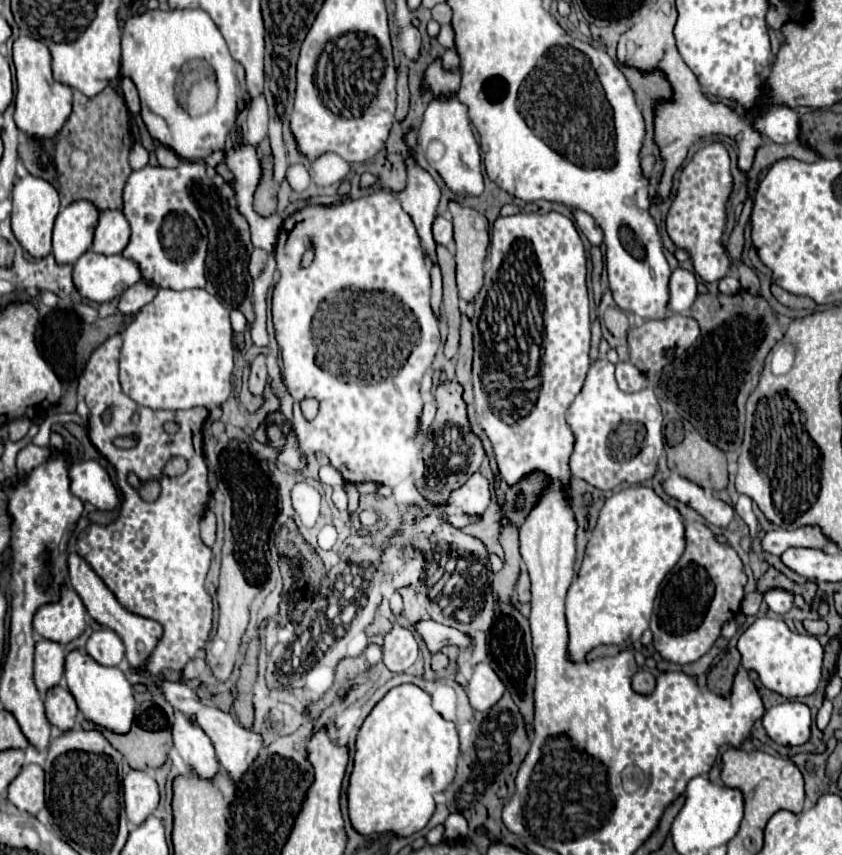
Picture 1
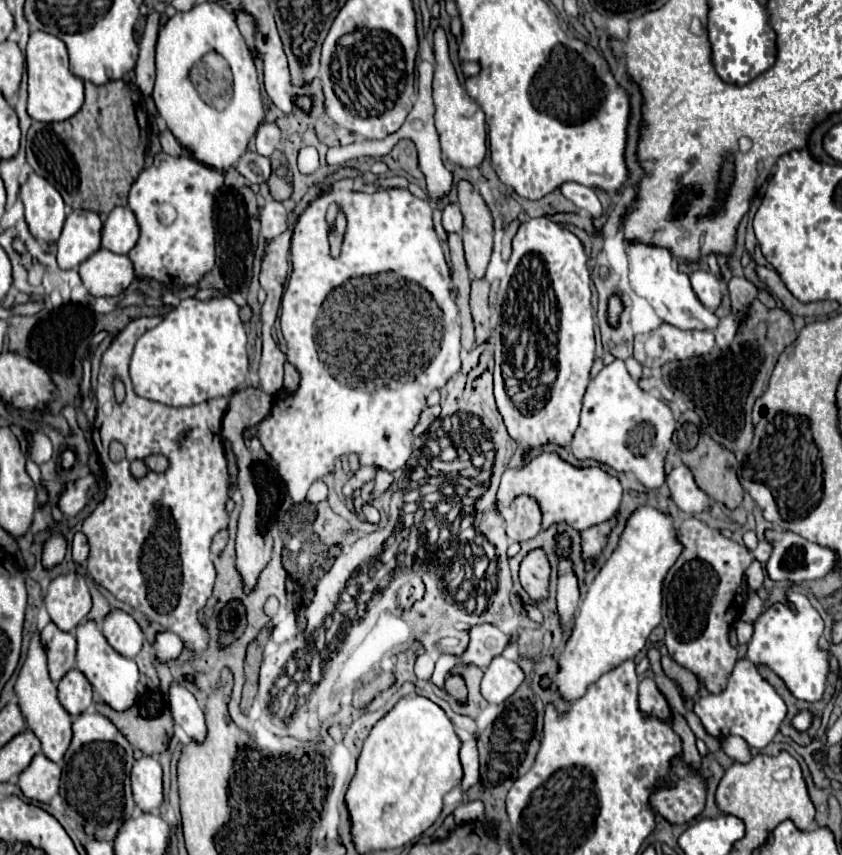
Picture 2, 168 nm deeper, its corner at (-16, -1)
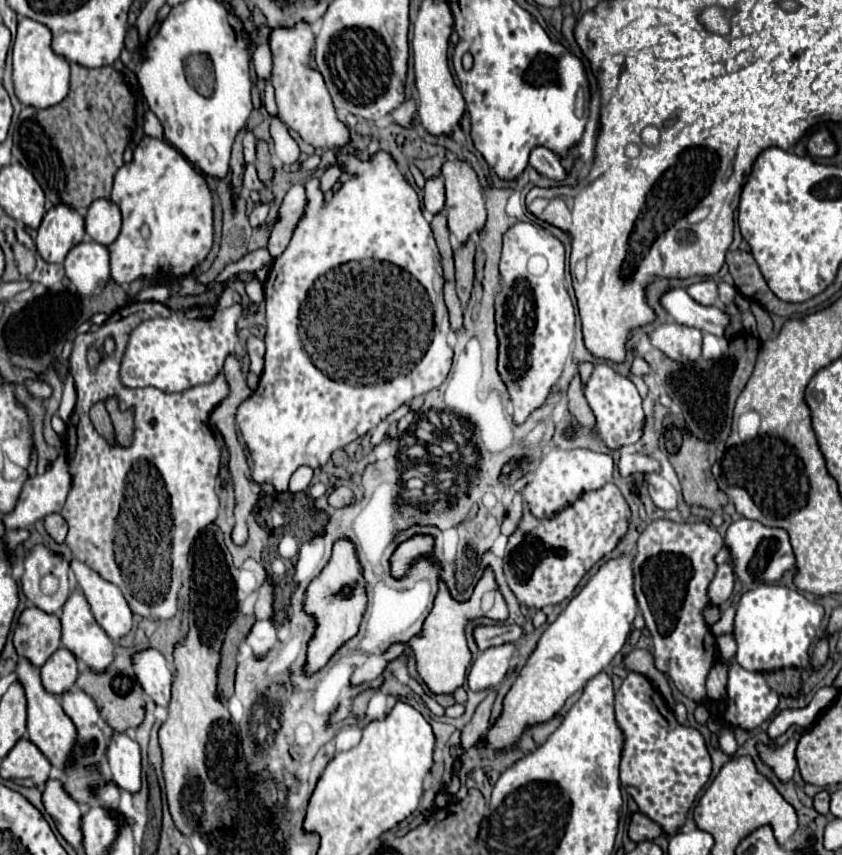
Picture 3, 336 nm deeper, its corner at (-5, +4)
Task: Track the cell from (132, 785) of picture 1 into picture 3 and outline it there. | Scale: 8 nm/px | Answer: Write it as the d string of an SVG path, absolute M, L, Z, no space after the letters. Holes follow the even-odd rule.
M115 732L107 746L107 760L111 780L127 790L137 792L141 788L141 752L139 744L125 732Z

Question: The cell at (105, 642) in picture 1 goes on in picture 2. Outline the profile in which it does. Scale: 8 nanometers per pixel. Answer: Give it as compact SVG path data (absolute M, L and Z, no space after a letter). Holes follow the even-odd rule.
M110 611L110 615L102 623L102 635L124 657L136 657L142 649L144 635L132 615L124 611Z

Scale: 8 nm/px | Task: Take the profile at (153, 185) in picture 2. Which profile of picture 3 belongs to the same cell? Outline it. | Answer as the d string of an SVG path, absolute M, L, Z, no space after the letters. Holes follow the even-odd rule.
M143 136L133 150L133 160L125 162L113 180L111 200L123 214L123 226L117 240L109 246L111 276L117 284L133 282L137 278L153 276L185 276L199 262L203 262L213 246L213 198L205 178L191 166L191 162L175 150L169 142Z

